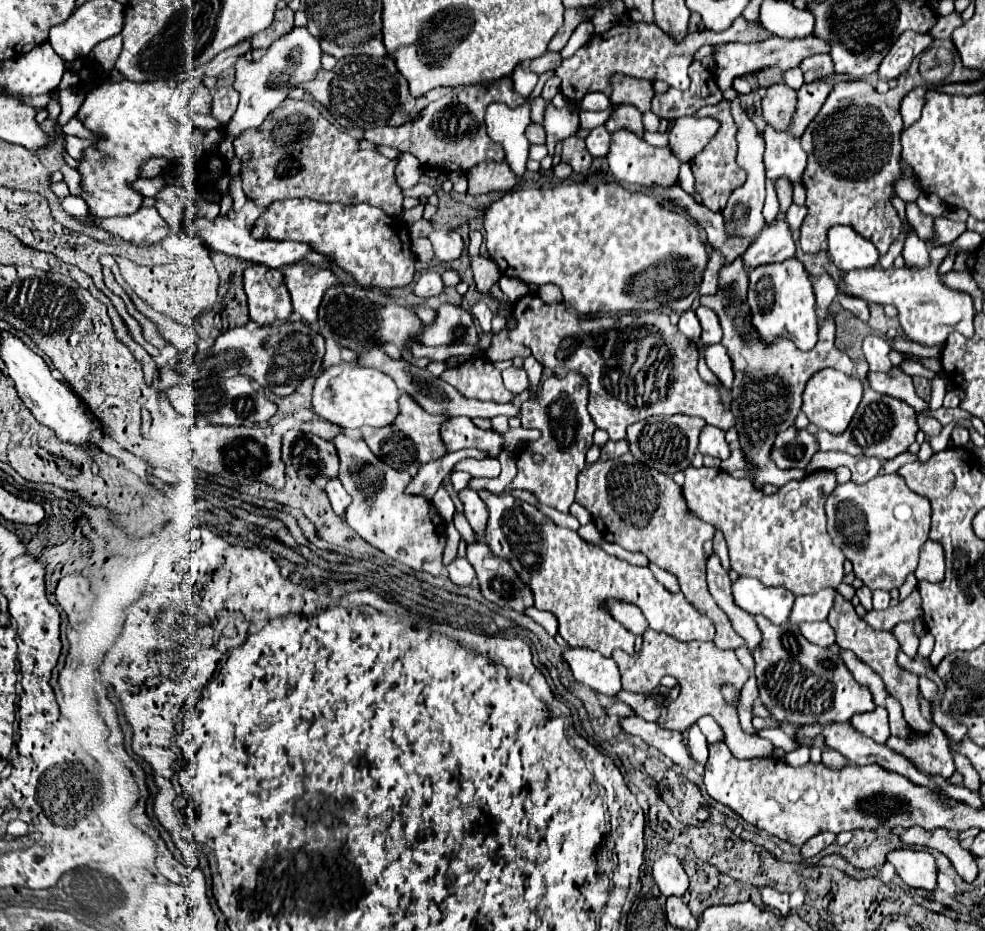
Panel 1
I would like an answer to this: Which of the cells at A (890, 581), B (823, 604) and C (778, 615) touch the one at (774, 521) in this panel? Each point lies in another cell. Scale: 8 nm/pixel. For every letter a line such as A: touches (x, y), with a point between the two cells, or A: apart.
A: touches (827, 528)
B: touches (817, 591)
C: touches (770, 586)

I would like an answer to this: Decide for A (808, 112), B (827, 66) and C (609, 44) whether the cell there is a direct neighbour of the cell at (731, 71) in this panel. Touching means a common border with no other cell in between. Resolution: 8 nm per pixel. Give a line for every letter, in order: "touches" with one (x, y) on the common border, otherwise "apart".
A: apart
B: touches (812, 55)
C: touches (743, 42)

